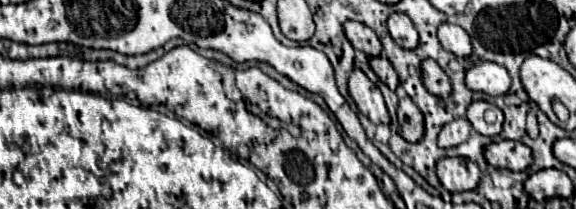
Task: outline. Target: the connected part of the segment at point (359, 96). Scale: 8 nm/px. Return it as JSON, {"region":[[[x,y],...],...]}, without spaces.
{"region":[[[360,69],[352,71],[352,75],[348,79],[348,91],[350,91],[350,97],[354,99],[354,103],[358,105],[360,113],[366,115],[372,123],[376,123],[376,125],[390,123],[390,115],[388,115],[380,89]]]}

